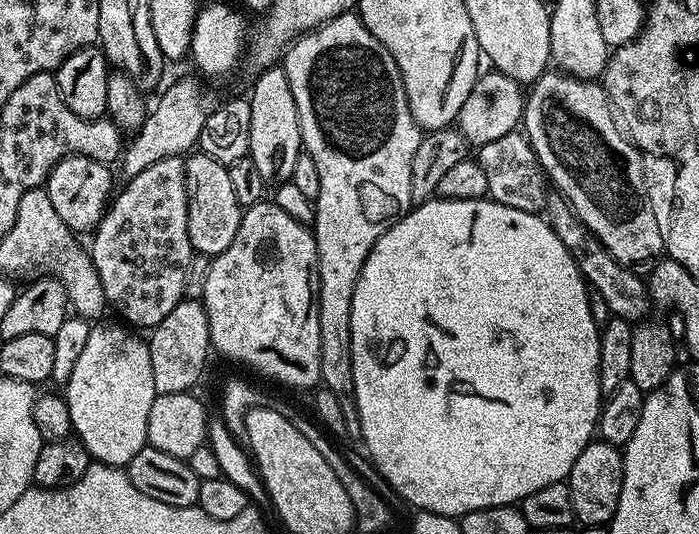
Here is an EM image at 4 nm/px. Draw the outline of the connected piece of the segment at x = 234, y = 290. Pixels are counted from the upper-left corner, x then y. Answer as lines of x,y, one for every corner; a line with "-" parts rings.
261,202
243,209
238,234
234,234
234,243
226,246
222,254
211,257
210,267
204,273
204,295
202,303
208,311
208,321
210,322
210,338
212,348
220,351
222,355
229,356
232,360
245,360
252,368
257,368
264,376
269,376
272,380
277,380
280,384
289,384
292,388
312,388
315,389
321,383
320,379
320,331
318,330
318,302
320,297
315,287
308,288
308,280
319,281
318,257
316,254
316,238
313,229
307,224
298,220
292,220
286,210
279,208
277,204
271,202

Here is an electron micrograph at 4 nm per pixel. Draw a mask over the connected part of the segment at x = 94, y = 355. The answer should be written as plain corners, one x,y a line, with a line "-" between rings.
95,321
89,327
85,349
71,371
70,378
65,381
64,397
70,410
73,433
89,457
110,467
125,467
140,449
147,447
150,407
157,393
154,390
154,374
147,341
121,323
106,321

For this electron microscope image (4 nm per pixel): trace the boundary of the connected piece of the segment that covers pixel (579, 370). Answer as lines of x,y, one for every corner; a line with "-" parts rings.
433,198
433,199
431,199
431,200
426,200
426,201
424,201
424,203
422,203
422,204
417,204
417,205
415,205
415,207
413,207
413,208
412,208
412,209
411,209
411,210
409,210
409,211
407,211
407,212
405,212
405,213
404,213
404,215
403,215
403,216
401,216
401,217
400,217
400,219
399,219
399,220
397,220
397,221
396,221
396,223
394,223
394,224
392,224
392,225
391,225
391,226
389,226
389,227
388,227
388,229
387,229
387,230
385,230
385,231
384,231
384,233
383,233
383,234
382,234
382,238
378,238
378,242
374,242
374,246
373,246
373,247
372,247
372,249
371,249
371,250
370,250
370,254
369,254
369,255
368,255
368,257
367,257
367,258
366,258
366,262
365,262
365,263
364,263
364,265
363,265
363,266
362,266
362,270
361,270
361,271
360,271
360,273
359,273
359,274
358,274
358,282
357,282
357,283
356,283
356,285
355,285
355,286
354,286
354,298
353,298
353,299
352,299
352,305
351,305
351,306
350,306
350,342
351,342
351,343
352,343
352,369
353,369
353,370
354,370
354,394
355,394
355,395
356,395
356,405
357,405
357,406
358,406
358,414
359,414
359,415
360,415
360,425
361,425
361,426
362,426
362,444
363,444
363,447
364,447
364,446
366,446
366,447
368,447
368,452
369,452
369,454
370,454
370,455
372,455
372,460
373,460
373,462
374,462
374,463
376,463
376,468
377,468
377,470
378,470
378,471
380,471
380,472
381,472
381,474
382,474
382,475
384,475
384,480
385,480
385,482
386,482
386,483
388,483
388,484
389,484
389,486
390,486
390,487
392,487
392,488
393,488
393,490
394,490
394,491
396,491
396,492
397,492
397,494
398,494
398,495
400,495
400,496
401,496
401,498
402,498
402,499
404,499
404,500
405,500
405,502
406,502
406,503
408,503
408,504
413,504
413,506
414,506
414,507
413,507
413,509
416,509
416,510
419,510
419,511
421,511
421,512
432,512
432,513
434,513
434,514
435,514
435,515
436,515
436,516
451,516
451,517
453,517
453,518
459,518
459,517
462,517
462,516
464,516
464,515
465,515
465,514
466,514
466,513
467,513
467,512
469,512
469,511
470,511
470,510
482,510
482,509
483,509
483,508
493,508
493,507
494,507
494,506
516,506
516,505
519,505
519,503
520,503
520,501
522,501
522,500
524,500
524,499
525,499
525,498
527,498
527,497
528,497
528,496
529,496
529,495
530,495
530,494
534,494
534,490
542,490
542,486
550,486
550,485
551,485
551,484
558,484
558,483
561,483
561,482
564,482
564,481
567,481
567,479
568,479
568,475
569,475
569,474
570,474
570,470
571,470
571,469
572,469
572,467
573,467
573,466
574,466
574,462
578,462
578,454
582,454
582,450
586,450
586,446
587,446
587,445
588,445
588,444
591,444
591,443
592,443
592,441
593,441
593,439
594,439
594,433
595,433
595,432
596,432
596,431
597,431
597,428
598,428
598,425
599,425
599,423
600,423
600,410
601,410
601,407
602,407
602,393
601,393
601,390
600,390
600,333
601,333
601,329
599,329
599,328
597,328
597,327
596,327
596,324
595,324
595,322
594,322
594,318
593,318
593,317
592,317
592,316
591,316
591,302
592,302
592,300
593,300
593,297
592,297
592,296
591,296
591,295
590,295
590,289
589,289
589,286
588,286
588,281
587,281
587,280
585,280
585,278
584,278
584,275
583,275
583,274
581,274
581,272
580,272
580,267
578,267
578,265
576,265
576,263
575,263
575,262
574,262
574,258
573,258
573,257
572,257
572,252
571,252
571,251
570,251
570,250
569,250
569,249
568,249
568,247
567,247
567,246
565,246
565,244
564,244
564,243
563,243
563,242
562,242
562,238
558,238
558,234
557,234
557,233
556,233
556,232
555,232
555,231
554,231
554,229
553,229
553,228
552,228
552,226
551,226
551,224
549,224
549,223
548,223
548,221
547,221
547,219
545,219
545,217
544,217
544,216
543,216
543,215
540,215
540,214
537,214
537,213
535,213
535,212
527,212
527,211
526,211
526,210
514,210
514,206
502,206
502,205
501,205
501,204
499,204
499,203
498,203
498,201
497,201
497,200
493,200
493,199
491,199
491,198
485,198
485,199
483,199
483,200
455,200
455,199
453,199
453,198

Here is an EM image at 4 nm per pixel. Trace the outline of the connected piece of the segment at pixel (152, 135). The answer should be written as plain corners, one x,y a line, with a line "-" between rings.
180,80
177,84
170,85
161,94
156,109
153,112
151,109
145,115
143,124
133,135
137,136
133,138
132,145
123,149
122,159
119,161
121,174
124,178
131,178
142,174
146,166
154,166
154,162
162,158
191,153
197,147
205,115
206,107
200,101
200,94
192,81

